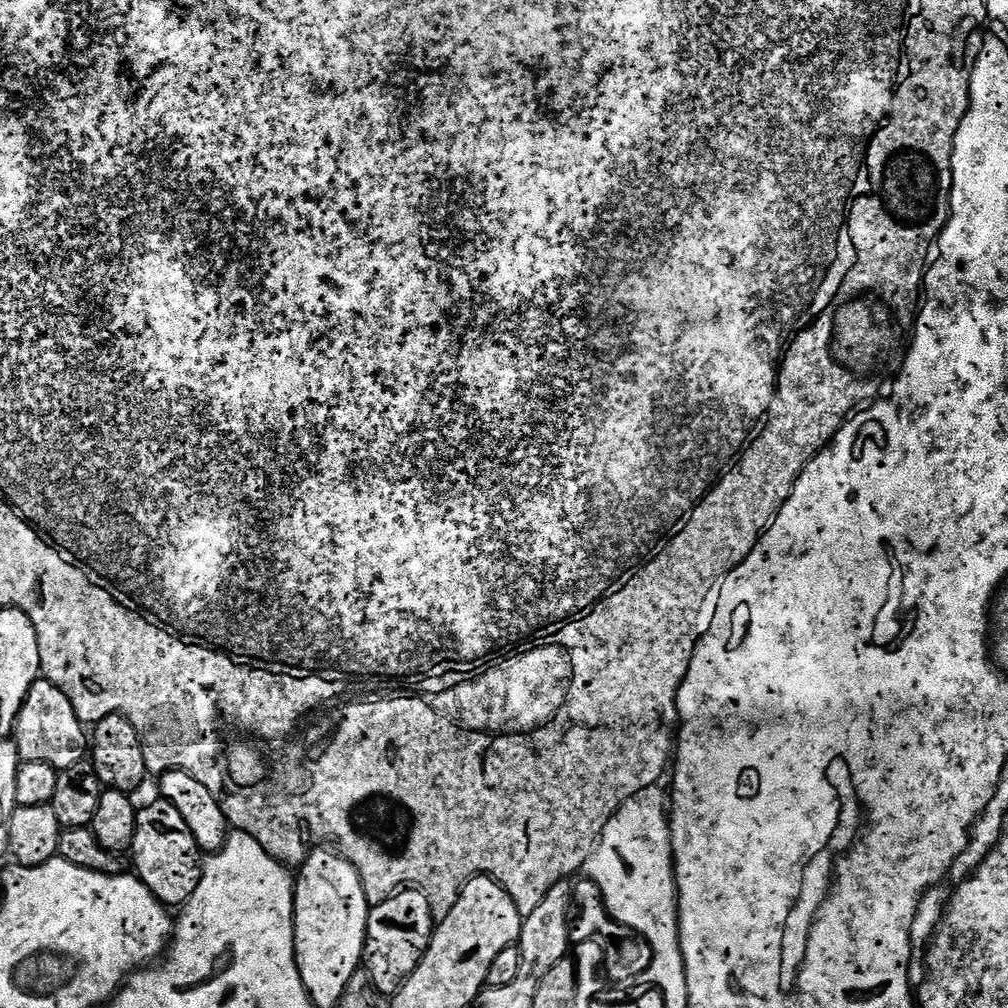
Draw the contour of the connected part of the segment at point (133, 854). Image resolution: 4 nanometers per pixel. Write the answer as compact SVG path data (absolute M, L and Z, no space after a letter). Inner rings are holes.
M156 798L153 804L141 807L136 813L134 842L130 849L130 864L135 875L165 906L183 906L198 890L202 871L202 853L190 826L182 819L182 814L166 799Z

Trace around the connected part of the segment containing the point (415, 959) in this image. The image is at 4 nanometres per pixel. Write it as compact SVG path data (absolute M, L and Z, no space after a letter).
M408 886L384 897L380 904L371 905L368 913L368 937L364 943L366 970L374 978L374 986L390 998L414 974L420 959L432 940L434 921L427 892Z

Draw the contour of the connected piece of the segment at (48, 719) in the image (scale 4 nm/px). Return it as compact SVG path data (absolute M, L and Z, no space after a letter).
M43 678L36 680L30 690L30 694L26 694L26 702L18 714L14 739L21 761L46 762L57 770L69 768L78 762L82 762L90 752L89 733L86 731L85 724L78 718L74 706L70 702L70 698L66 698L66 694L61 688L54 686L51 682Z

